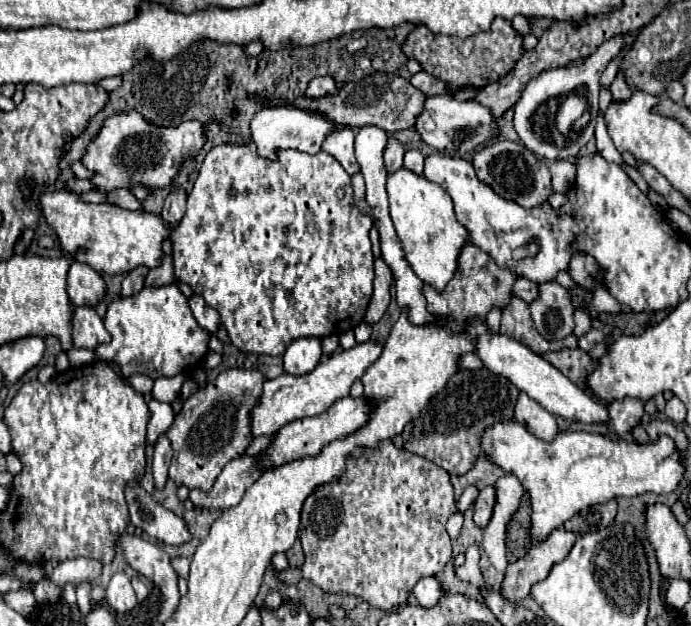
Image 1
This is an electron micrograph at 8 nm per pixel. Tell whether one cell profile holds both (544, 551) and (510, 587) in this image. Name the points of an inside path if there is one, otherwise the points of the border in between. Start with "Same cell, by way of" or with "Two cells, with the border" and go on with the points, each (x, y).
Same cell, by way of (516, 587)

